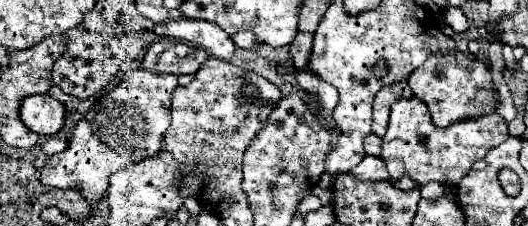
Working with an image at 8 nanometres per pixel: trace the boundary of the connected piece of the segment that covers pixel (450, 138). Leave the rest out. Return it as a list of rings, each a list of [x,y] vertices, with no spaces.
[[[412,97],[392,105],[388,131],[382,137],[380,157],[388,167],[390,179],[394,181],[400,177],[410,177],[420,185],[438,181],[446,187],[456,187],[472,165],[490,149],[498,147],[504,139],[508,139],[508,125],[498,113],[488,113],[478,119],[460,119],[442,129],[434,125],[428,107],[420,99]]]

